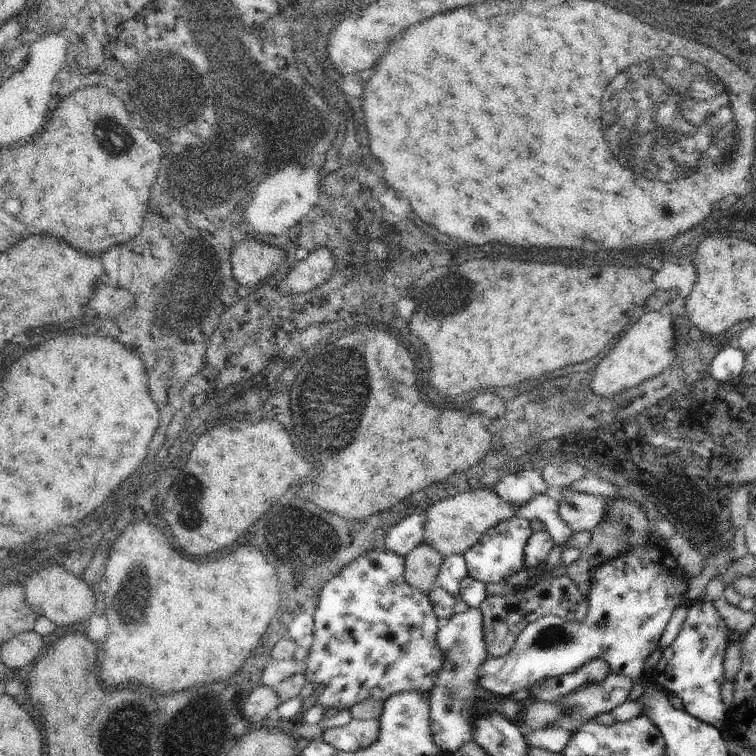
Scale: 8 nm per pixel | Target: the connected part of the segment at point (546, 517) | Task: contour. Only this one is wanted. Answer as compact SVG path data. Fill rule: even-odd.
M545 494L537 496L535 500L519 508L515 516L521 516L525 520L541 520L551 538L555 540L555 544L565 544L569 536L573 536L573 530L559 516L559 502Z

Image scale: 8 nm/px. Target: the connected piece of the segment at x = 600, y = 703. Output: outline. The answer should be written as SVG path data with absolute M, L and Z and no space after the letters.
M611 674L607 676L607 680L599 686L587 686L587 688L579 688L577 692L573 692L571 696L565 696L561 698L559 702L551 704L551 702L537 702L537 700L531 700L525 708L523 708L523 714L519 716L519 720L515 722L519 726L519 732L523 736L535 732L535 730L541 730L545 726L557 726L557 728L567 728L569 732L577 732L581 726L585 726L587 722L591 722L595 716L599 714L607 714L611 712L613 708L621 706L623 702L627 702L627 696L633 688L633 680L631 678L625 678L625 676L617 676L617 674Z

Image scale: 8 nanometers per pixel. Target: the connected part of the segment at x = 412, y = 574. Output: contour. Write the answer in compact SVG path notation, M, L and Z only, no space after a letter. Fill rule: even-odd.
M419 544L405 556L405 570L403 570L403 580L411 588L423 592L429 596L429 592L435 588L437 572L443 564L443 556L437 554L429 544Z

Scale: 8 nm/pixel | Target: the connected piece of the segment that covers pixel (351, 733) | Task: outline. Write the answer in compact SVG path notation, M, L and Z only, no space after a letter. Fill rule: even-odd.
M351 720L343 728L331 728L323 732L323 742L335 746L341 752L355 752L369 748L377 742L381 732L381 720Z

